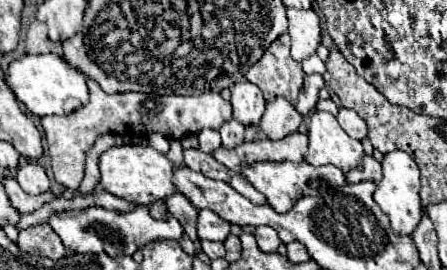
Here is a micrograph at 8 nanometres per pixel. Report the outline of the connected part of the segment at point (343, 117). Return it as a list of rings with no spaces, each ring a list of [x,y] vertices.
[[[340,109],[338,113],[338,123],[340,127],[352,137],[352,139],[358,139],[362,141],[366,137],[366,121],[352,109]]]

